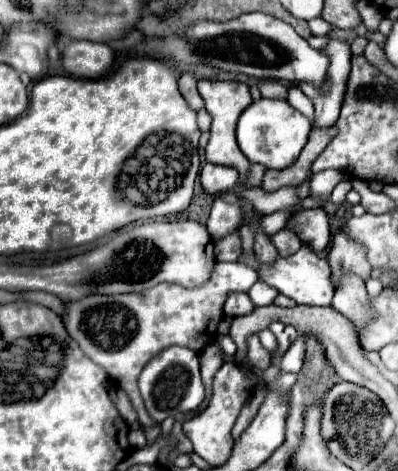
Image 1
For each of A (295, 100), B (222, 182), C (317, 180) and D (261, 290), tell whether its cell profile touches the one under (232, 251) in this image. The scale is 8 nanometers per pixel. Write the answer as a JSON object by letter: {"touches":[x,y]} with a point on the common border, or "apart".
{"A":"apart","B":"apart","C":"apart","D":"apart"}

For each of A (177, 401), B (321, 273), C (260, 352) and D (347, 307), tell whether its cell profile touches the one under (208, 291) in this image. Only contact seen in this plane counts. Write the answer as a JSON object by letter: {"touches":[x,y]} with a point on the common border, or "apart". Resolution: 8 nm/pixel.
{"A":{"touches":[145,366]},"B":{"touches":[252,266]},"C":"apart","D":"apart"}

